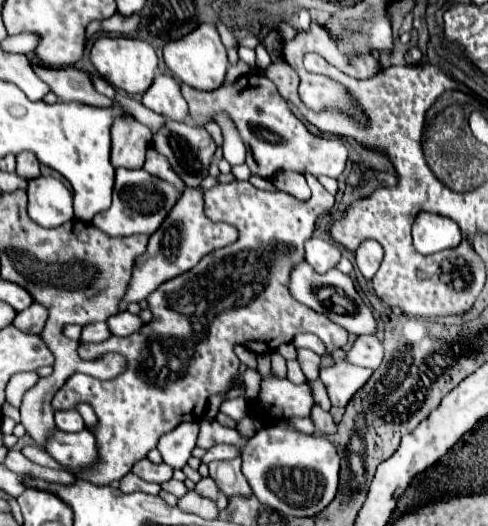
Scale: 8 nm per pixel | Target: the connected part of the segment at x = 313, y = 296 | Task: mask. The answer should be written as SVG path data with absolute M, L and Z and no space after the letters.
M304 261L304 263L300 263L300 265L296 265L292 269L292 275L290 275L290 293L292 293L294 299L298 299L300 303L312 307L316 313L326 315L330 321L342 325L352 335L376 335L378 333L378 319L374 317L372 309L358 295L356 287L354 287L354 281L350 279L350 275L344 275L338 269L330 269L328 273L320 275L320 273L316 273Z

